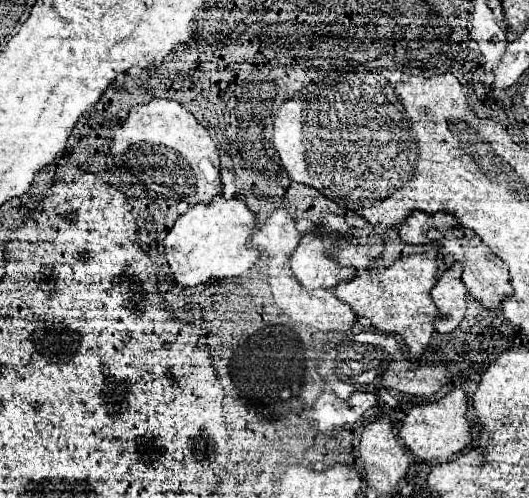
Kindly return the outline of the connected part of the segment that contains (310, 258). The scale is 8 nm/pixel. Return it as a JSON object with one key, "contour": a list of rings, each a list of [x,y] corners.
{"contour":[[[302,238],[298,246],[306,246],[306,250],[294,250],[294,256],[290,258],[292,272],[296,272],[298,282],[306,290],[316,288],[334,288],[342,280],[354,278],[354,272],[350,268],[340,268],[336,262],[330,262],[322,250],[326,246],[332,246],[334,242],[326,242],[326,238]]]}

